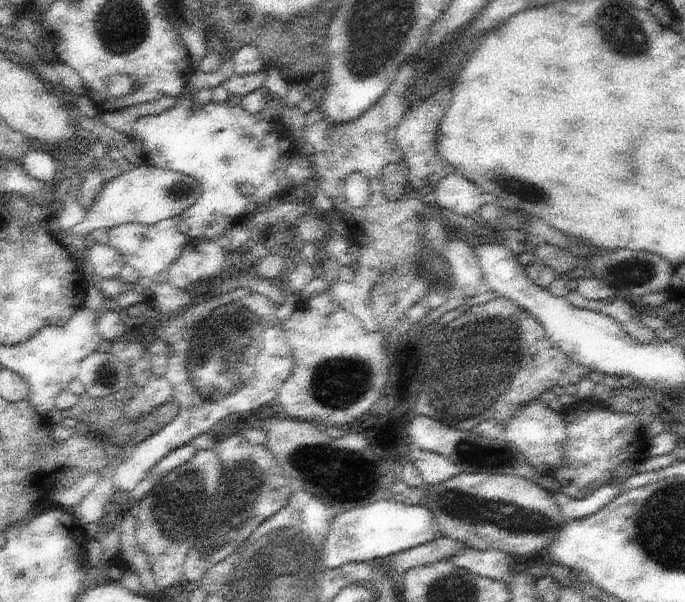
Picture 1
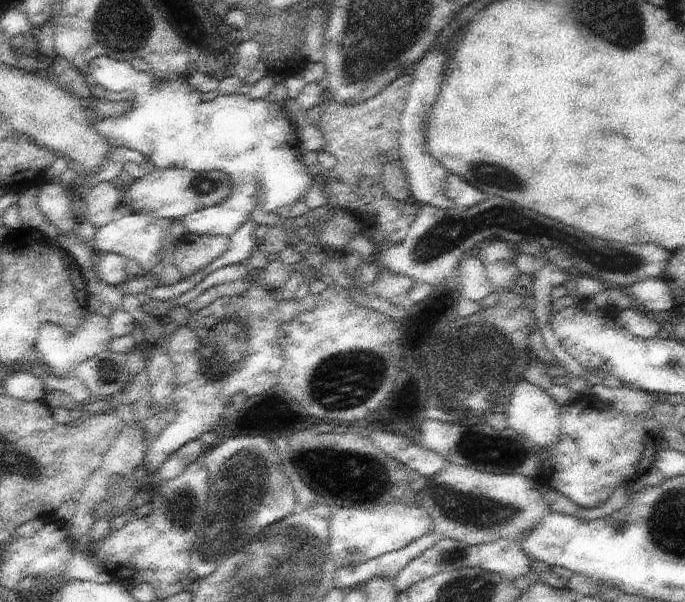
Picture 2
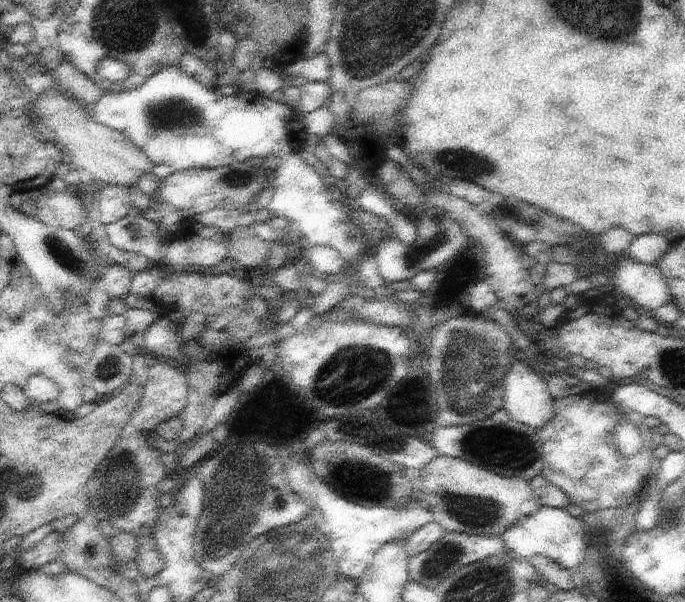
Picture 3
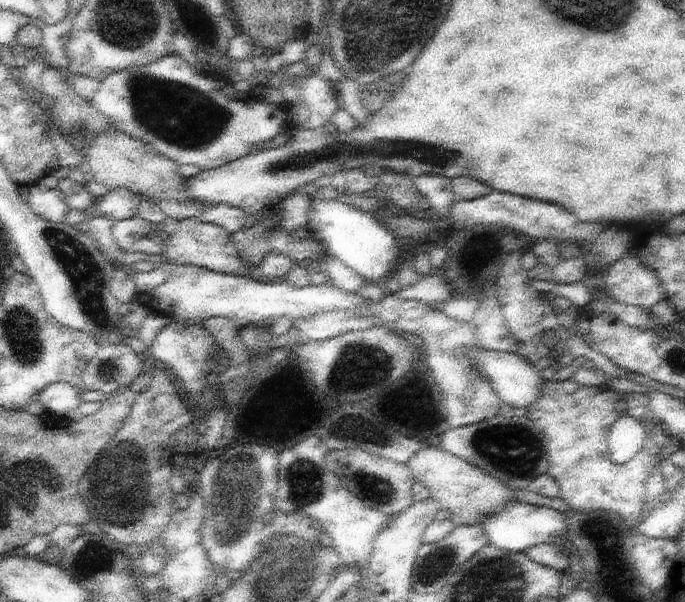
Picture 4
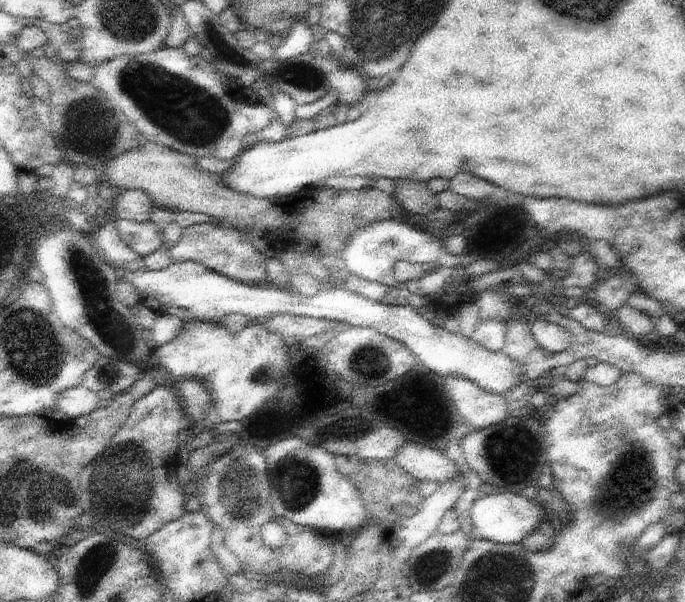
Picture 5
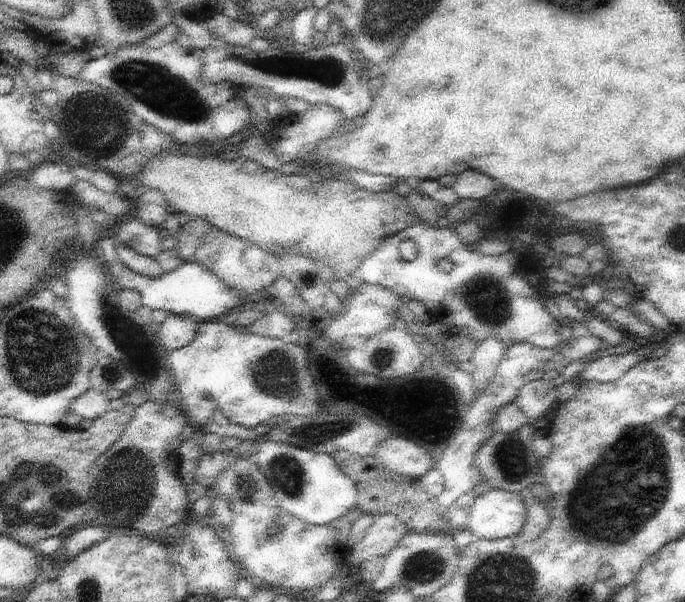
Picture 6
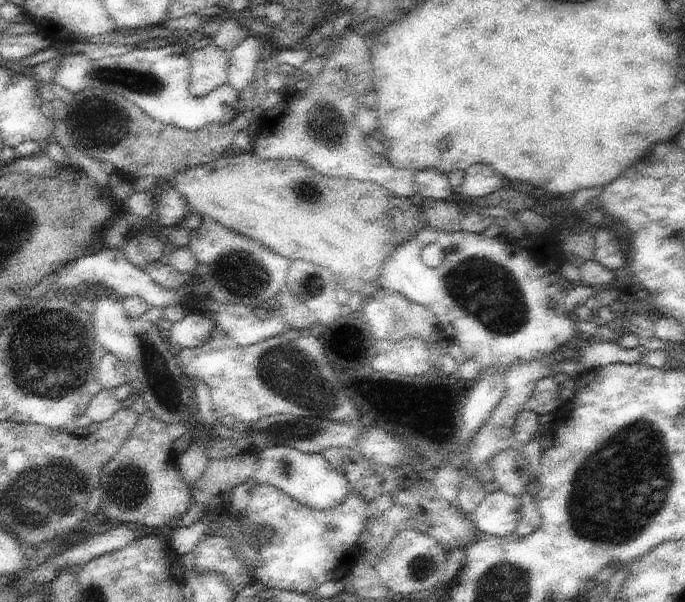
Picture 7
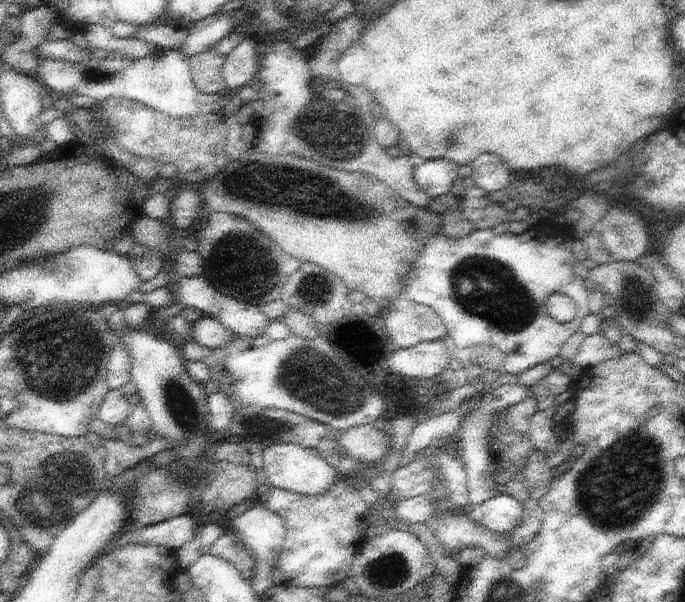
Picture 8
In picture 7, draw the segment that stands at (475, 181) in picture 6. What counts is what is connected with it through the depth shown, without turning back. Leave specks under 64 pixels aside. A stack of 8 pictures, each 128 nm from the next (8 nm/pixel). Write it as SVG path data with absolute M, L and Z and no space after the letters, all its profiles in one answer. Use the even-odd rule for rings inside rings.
M473 164L465 170L464 182L456 189L460 197L472 201L474 198L488 196L508 184L492 166Z

